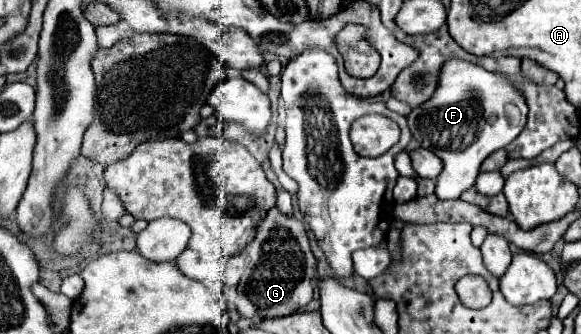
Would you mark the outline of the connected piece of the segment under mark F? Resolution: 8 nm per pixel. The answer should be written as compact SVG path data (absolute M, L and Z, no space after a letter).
M462 59L446 61L434 97L408 115L412 137L422 147L434 151L444 163L444 169L436 179L436 197L458 199L462 191L472 187L482 161L490 153L510 145L526 127L526 119L528 109L524 93L514 89L512 81L506 81L502 73L490 73L480 65Z

